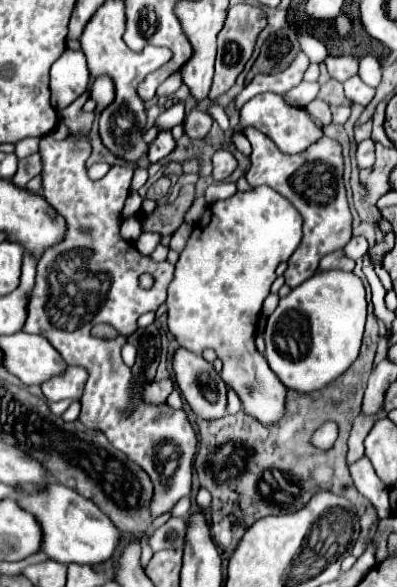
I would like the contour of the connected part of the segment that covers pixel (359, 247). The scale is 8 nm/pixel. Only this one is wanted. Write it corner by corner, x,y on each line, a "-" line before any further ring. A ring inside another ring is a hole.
354,236
348,244
346,244
346,248
344,248
344,252
348,254
348,258
352,258
352,260
358,260
358,258
362,258
362,254
368,250
368,242
366,242
366,238
364,236

